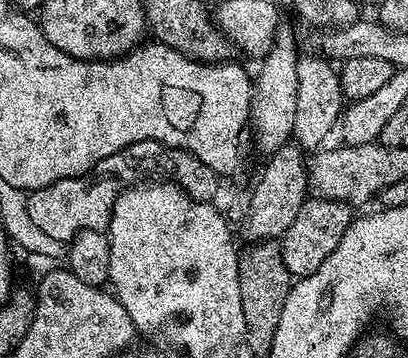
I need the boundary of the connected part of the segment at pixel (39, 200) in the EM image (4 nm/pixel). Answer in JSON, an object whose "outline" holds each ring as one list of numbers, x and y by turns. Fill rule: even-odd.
{"outline":[[97,164,93,172,87,175,69,176,60,182,52,182,43,188,33,189,26,197,28,217,32,218,35,225,40,226,40,230,44,230,45,235,69,242,74,238,70,232,70,216,74,216,74,224,99,224,101,228,102,220,109,220,106,216,106,204,114,204,110,200,110,196,118,196,114,193,114,188,121,188,118,180,110,180,110,172,106,172,106,176,102,176,102,168]]}

